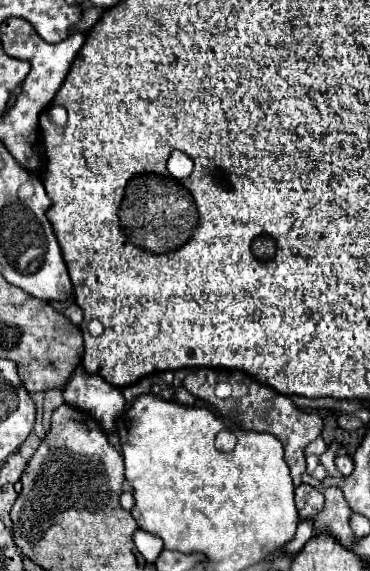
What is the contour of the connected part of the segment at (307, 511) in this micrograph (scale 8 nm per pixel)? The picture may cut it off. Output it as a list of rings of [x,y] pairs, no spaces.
[[[308,484],[296,488],[296,508],[302,518],[312,518],[322,510],[322,506],[324,506],[324,496],[316,488]]]

